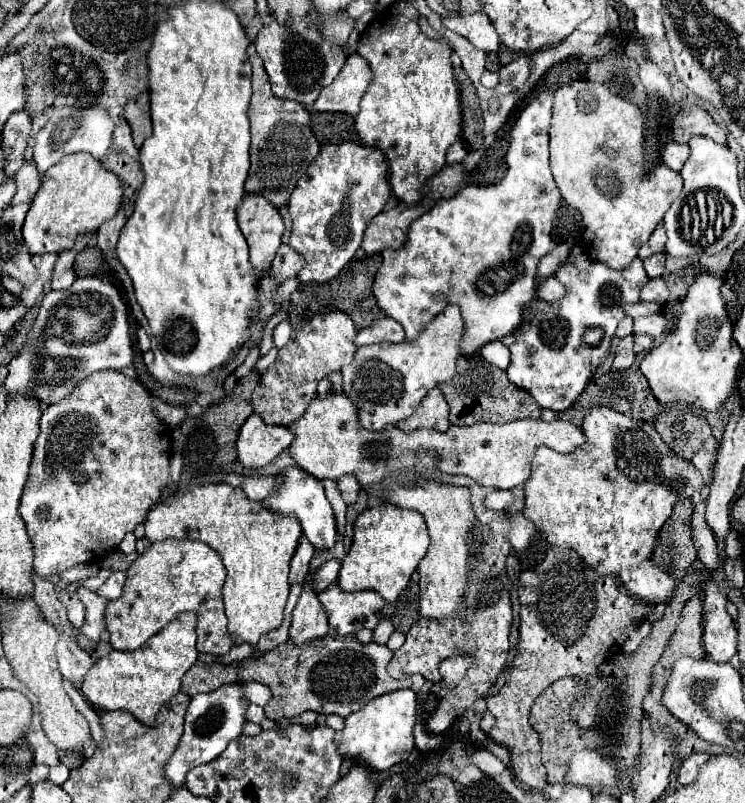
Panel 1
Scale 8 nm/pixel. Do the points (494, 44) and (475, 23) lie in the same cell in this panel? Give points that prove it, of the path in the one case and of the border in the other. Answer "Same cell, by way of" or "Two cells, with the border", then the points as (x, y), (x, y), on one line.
Same cell, by way of (485, 31)

